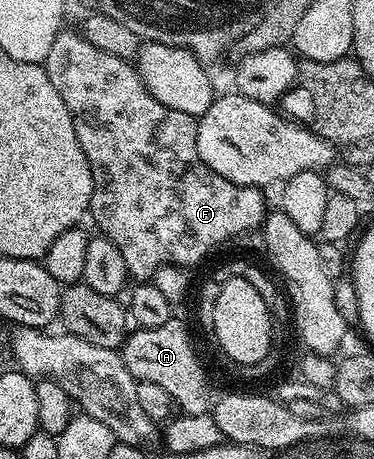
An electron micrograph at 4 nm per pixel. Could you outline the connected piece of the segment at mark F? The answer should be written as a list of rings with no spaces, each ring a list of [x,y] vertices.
[[[62,29],[61,33],[55,36],[55,44],[51,44],[51,52],[47,52],[43,65],[47,72],[47,80],[51,80],[51,84],[55,84],[55,92],[59,92],[59,96],[63,96],[63,104],[67,104],[67,112],[71,112],[71,120],[75,124],[75,136],[79,136],[79,144],[87,156],[87,164],[91,168],[93,177],[93,195],[89,201],[91,218],[97,221],[97,226],[101,229],[98,231],[104,237],[111,239],[115,248],[119,248],[119,252],[123,256],[123,264],[127,264],[130,279],[152,279],[153,273],[161,266],[194,268],[193,266],[199,265],[220,242],[221,245],[228,243],[229,239],[239,236],[243,232],[258,229],[264,223],[267,213],[265,198],[261,195],[264,193],[256,186],[235,184],[231,180],[219,176],[211,168],[207,168],[207,164],[203,164],[197,147],[197,119],[187,112],[175,112],[175,108],[167,108],[167,104],[159,104],[159,100],[155,100],[155,96],[151,96],[151,92],[147,92],[143,80],[137,75],[136,65],[130,59],[111,56],[111,52],[103,52],[103,48],[95,48],[95,44],[91,44],[78,31],[76,34],[75,31],[69,29]]]

